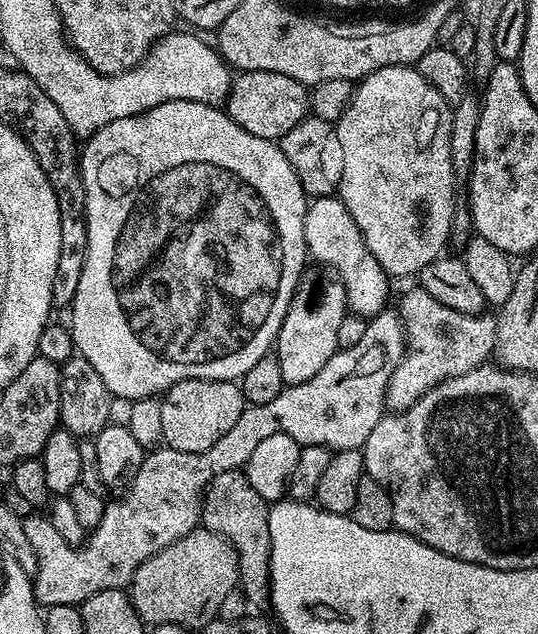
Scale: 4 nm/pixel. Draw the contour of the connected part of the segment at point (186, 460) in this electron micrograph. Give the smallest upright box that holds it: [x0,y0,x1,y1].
[22,308,405,608]

